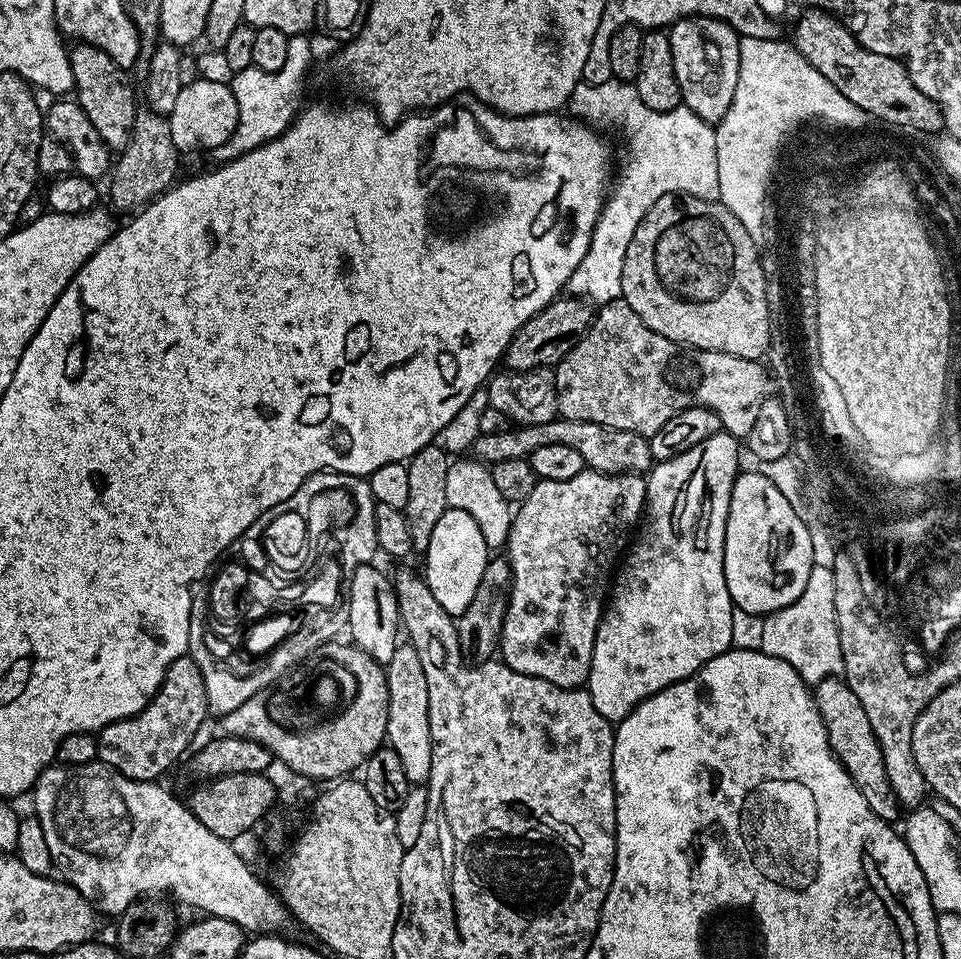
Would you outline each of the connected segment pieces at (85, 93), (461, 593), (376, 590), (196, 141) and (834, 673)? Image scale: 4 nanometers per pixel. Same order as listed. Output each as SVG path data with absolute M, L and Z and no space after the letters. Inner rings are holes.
M83 42L71 45L68 61L74 74L75 99L94 124L105 146L113 153L123 152L132 137L138 111L138 92L137 89L136 92L132 89L132 84L128 81L129 73L120 68L118 62L114 62L114 58L106 54L106 50Z
M448 507L442 518L438 518L434 534L430 534L430 546L423 557L422 569L434 598L442 602L442 610L449 612L453 618L461 616L466 606L470 606L470 598L474 598L478 582L482 582L482 570L486 570L489 559L490 549L486 538L482 538L482 530L478 530L478 522L474 522L466 510Z
M371 563L360 565L353 573L346 597L346 611L349 614L347 627L350 632L352 630L352 636L356 639L355 647L365 656L370 656L381 666L385 666L391 662L398 645L396 628L398 632L400 611L396 605L396 589L393 581L389 577L387 580L374 567Z
M201 77L185 83L176 99L176 109L170 113L172 137L176 148L188 154L200 148L211 150L224 145L238 122L238 102L230 84L213 82Z
M813 563L810 576L802 594L790 604L776 612L768 613L761 621L759 651L771 657L782 658L810 686L821 681L841 677L844 673L844 655L841 650L840 631L837 628L837 608L834 606L834 576L831 565Z

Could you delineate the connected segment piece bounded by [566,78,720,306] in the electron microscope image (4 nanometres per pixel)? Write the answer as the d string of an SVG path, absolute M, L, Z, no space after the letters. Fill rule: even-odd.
M615 78L603 84L590 84L583 80L576 83L568 103L568 110L575 119L583 120L589 127L597 130L618 128L626 134L627 156L618 184L616 186L615 183L609 198L605 201L604 209L595 224L595 232L591 236L586 256L578 264L578 268L574 270L566 285L571 295L599 306L622 298L622 267L626 250L633 241L634 231L655 202L668 193L698 197L706 201L720 199L717 136L713 125L706 123L683 104L670 111L652 110L638 94L635 83Z

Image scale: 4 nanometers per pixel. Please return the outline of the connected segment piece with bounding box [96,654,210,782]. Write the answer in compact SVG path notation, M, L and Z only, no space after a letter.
M186 654L168 667L156 697L139 714L100 729L96 736L99 763L110 766L126 778L159 781L160 775L193 747L192 739L209 716L204 671L192 655Z

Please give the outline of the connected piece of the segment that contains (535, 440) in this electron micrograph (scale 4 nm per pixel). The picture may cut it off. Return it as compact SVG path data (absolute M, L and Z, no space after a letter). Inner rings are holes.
M557 418L541 424L525 424L509 426L504 432L481 434L473 442L470 452L481 464L494 465L504 462L506 458L530 458L538 446L571 446L582 454L585 465L593 472L605 472L608 476L627 476L644 474L651 469L652 445L649 437L639 436L630 430L614 430L610 426L602 426L598 422L582 422L581 420L565 420Z

